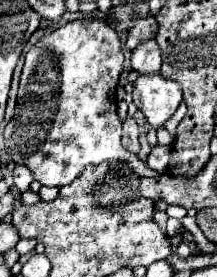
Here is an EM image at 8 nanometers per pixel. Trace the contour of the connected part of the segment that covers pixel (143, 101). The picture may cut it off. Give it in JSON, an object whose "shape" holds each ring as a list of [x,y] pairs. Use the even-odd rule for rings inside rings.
{"shape":[[[161,74],[139,76],[133,84],[133,102],[147,116],[149,124],[157,130],[175,114],[183,100],[183,90],[177,82]]]}

